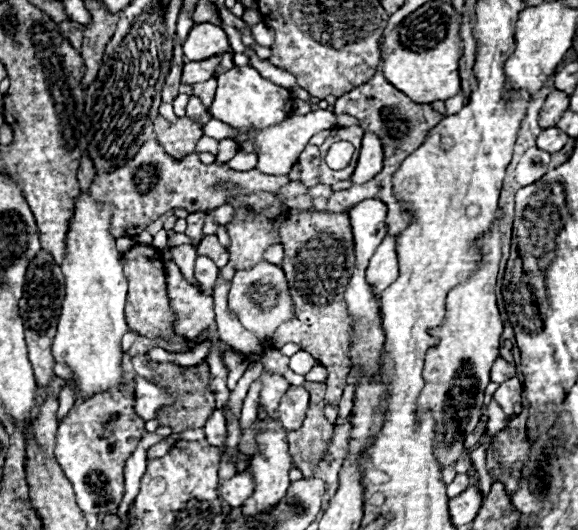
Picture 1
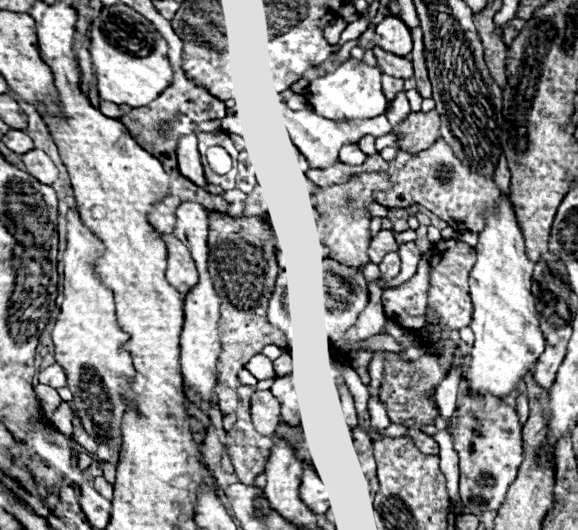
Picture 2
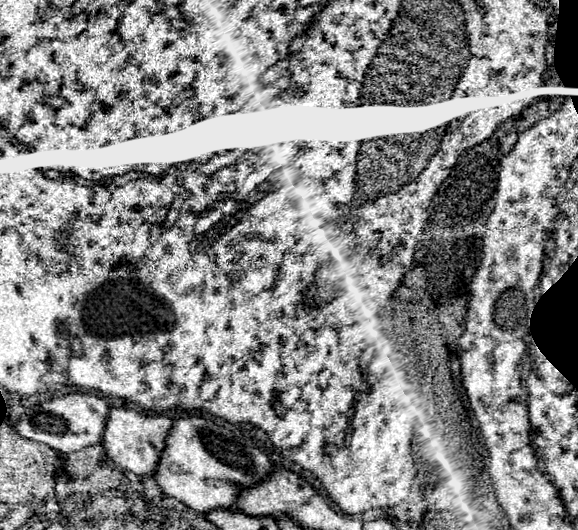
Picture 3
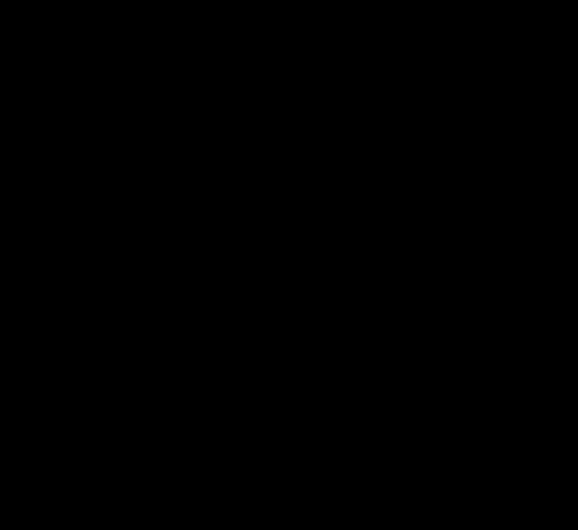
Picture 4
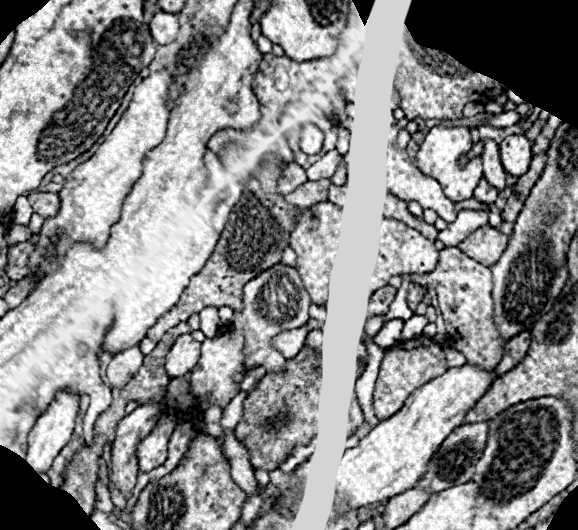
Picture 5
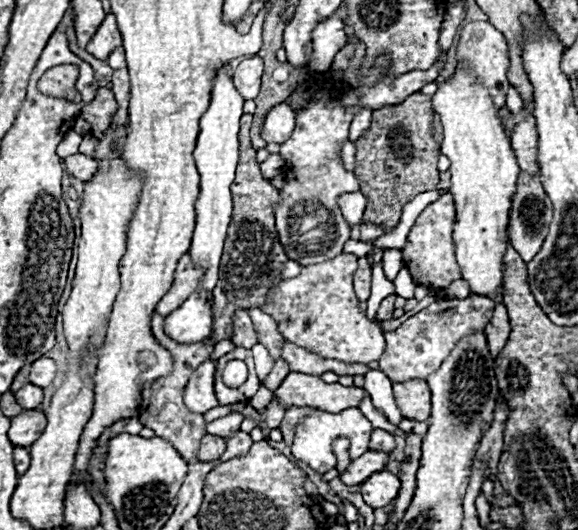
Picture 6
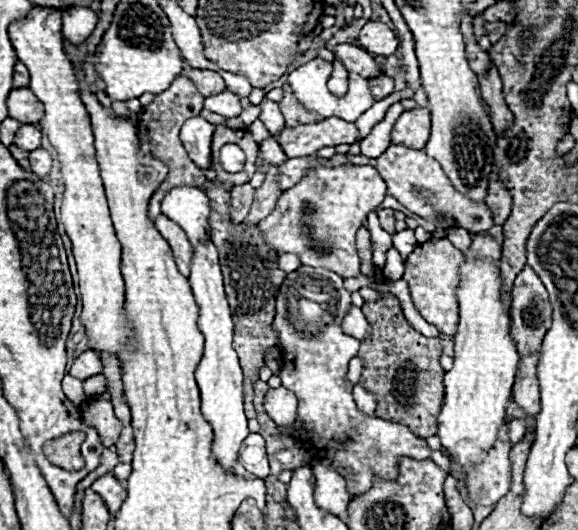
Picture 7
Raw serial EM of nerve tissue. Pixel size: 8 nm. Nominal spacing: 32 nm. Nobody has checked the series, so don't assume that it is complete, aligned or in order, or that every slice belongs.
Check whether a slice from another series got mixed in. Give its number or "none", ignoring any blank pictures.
3

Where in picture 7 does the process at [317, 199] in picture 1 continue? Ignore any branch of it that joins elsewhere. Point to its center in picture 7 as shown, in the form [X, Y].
[241, 195]

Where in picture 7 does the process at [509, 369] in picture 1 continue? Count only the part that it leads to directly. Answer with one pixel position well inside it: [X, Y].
[86, 366]

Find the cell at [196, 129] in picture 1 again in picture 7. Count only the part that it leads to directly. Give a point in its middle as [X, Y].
[413, 129]

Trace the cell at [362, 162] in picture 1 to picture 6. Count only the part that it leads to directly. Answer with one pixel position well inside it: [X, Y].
[199, 395]

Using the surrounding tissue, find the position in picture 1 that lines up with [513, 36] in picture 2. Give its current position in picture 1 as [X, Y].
[72, 38]

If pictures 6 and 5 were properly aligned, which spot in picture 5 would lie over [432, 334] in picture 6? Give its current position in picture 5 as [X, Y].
[466, 307]

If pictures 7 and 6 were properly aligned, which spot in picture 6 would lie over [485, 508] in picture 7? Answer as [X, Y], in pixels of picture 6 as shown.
[480, 19]

